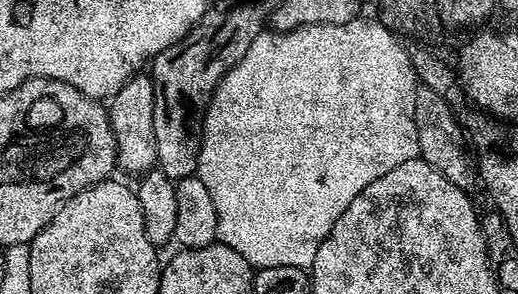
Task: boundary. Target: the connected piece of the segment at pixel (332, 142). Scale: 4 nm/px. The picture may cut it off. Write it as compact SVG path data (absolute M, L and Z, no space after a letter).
M378 19L353 22L340 25L307 25L287 32L264 31L253 39L249 51L219 81L211 102L207 105L207 114L203 117L203 138L199 148L199 172L197 176L216 208L218 240L233 247L255 269L265 267L301 267L307 269L317 255L317 247L333 231L333 223L353 203L359 189L369 187L381 175L393 171L400 163L419 156L417 143L417 123L415 122L415 90L417 78L415 68L407 54L404 42L396 34L383 26Z

